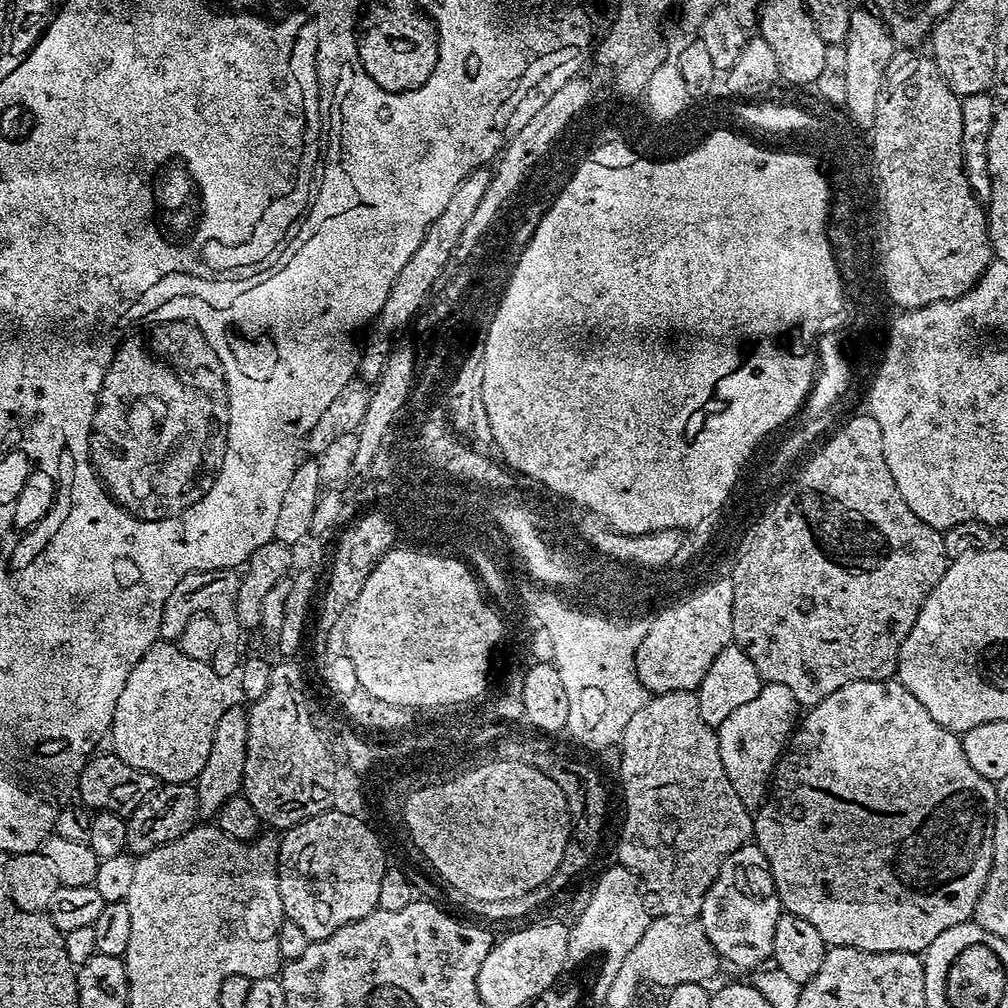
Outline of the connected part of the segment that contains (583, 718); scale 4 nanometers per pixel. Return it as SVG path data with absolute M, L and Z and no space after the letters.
M522 588L522 598L530 612L549 628L546 637L552 646L552 662L558 668L565 683L566 694L569 695L569 717L566 732L578 743L592 748L615 747L617 742L623 741L627 723L634 718L634 714L648 701L648 691L642 686L638 678L636 666L636 649L641 645L640 638L646 630L646 624L628 624L628 622L606 622L600 618L588 618L582 614L574 614L564 608L556 598L532 590Z

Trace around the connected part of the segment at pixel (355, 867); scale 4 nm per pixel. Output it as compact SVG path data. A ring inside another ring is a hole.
M329 810L304 820L287 829L278 840L280 845L278 890L282 894L284 914L287 920L294 922L294 926L304 931L309 942L326 938L334 934L334 930L342 930L342 926L358 922L358 918L366 918L366 914L376 911L380 907L378 893L382 887L382 874L386 874L386 870L390 867L390 860L384 853L375 830L348 812L336 811Z

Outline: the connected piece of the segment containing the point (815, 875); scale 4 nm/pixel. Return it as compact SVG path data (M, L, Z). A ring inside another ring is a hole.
M899 679L850 682L850 686L842 686L842 690L834 690L834 694L830 694L830 698L822 698L822 702L811 705L805 712L808 713L805 716L803 713L798 727L793 731L790 747L780 757L780 762L776 766L768 799L760 805L754 816L754 843L761 848L762 853L766 856L766 861L769 863L781 909L798 918L806 918L806 922L810 922L810 926L814 926L814 930L818 930L818 934L822 934L825 945L834 948L857 948L867 952L914 952L923 954L927 952L930 942L934 942L934 938L938 938L938 934L942 934L942 930L950 930L950 926L967 924L973 919L976 903L986 886L986 878L990 874L990 866L992 865L992 831L996 821L996 784L991 780L982 778L982 774L978 774L978 770L974 770L974 766L970 766L970 761L966 758L963 739L957 733L938 726L938 722L934 722L934 718L930 718L930 714L926 714L926 706L922 706L922 702L918 702L918 698L914 698L914 694L910 694L910 690L906 690L906 686L901 684Z

